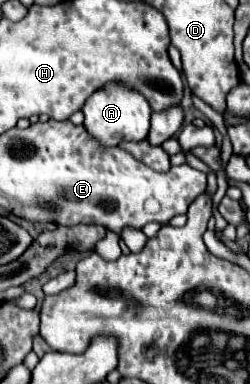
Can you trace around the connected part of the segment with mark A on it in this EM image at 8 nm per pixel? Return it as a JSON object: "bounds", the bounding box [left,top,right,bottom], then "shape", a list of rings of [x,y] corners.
{"bounds":[83,81,151,147],"shape":[[[113,81],[97,89],[83,107],[85,113],[85,127],[87,131],[101,141],[101,145],[115,147],[119,141],[141,141],[149,133],[149,121],[151,121],[151,107],[147,99],[139,93],[127,87],[121,81]]]}

